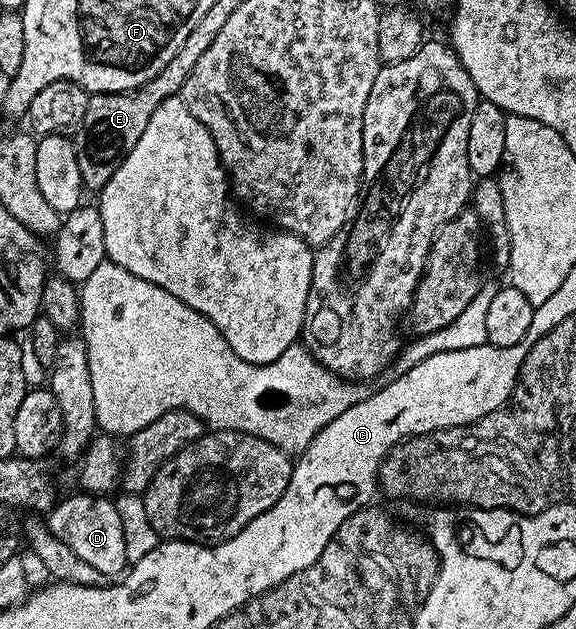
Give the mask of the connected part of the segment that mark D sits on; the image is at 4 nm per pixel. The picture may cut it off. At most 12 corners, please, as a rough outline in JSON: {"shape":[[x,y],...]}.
{"shape":[[77,491],[50,531],[106,579],[128,557],[116,500]]}

